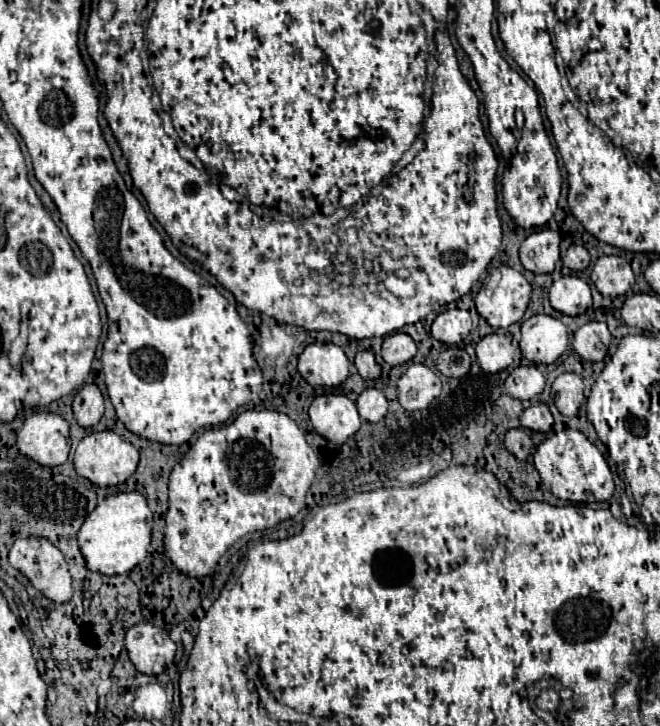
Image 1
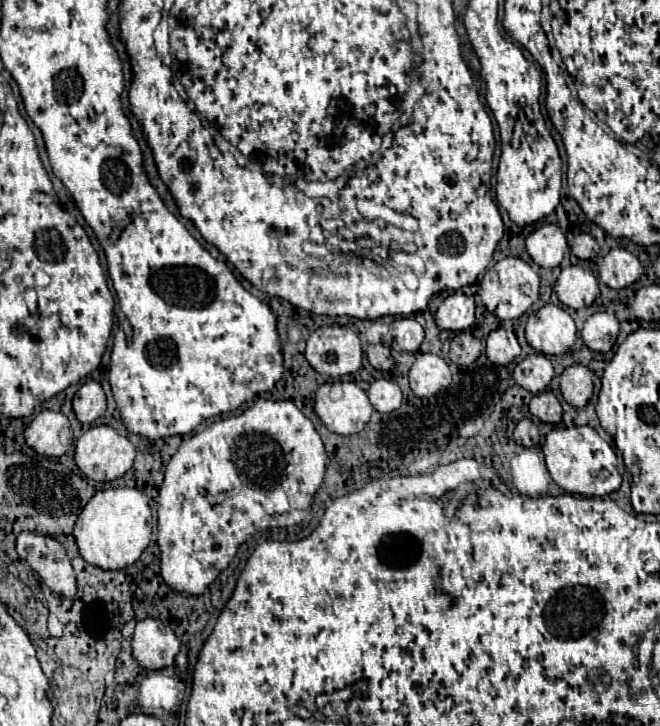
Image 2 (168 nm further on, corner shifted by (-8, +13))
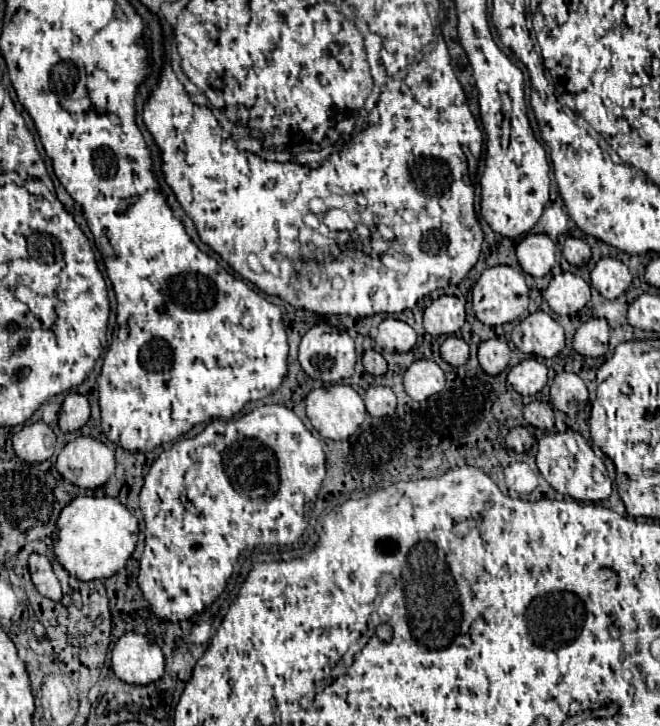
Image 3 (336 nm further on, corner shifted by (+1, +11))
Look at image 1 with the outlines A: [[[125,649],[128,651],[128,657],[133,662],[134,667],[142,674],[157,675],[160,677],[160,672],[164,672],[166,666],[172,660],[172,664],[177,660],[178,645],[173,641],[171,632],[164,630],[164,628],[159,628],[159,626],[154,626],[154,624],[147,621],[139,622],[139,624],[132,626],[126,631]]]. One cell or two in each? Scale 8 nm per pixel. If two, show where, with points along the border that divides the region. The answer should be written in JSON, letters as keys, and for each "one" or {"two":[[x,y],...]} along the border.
{"A":"one"}

